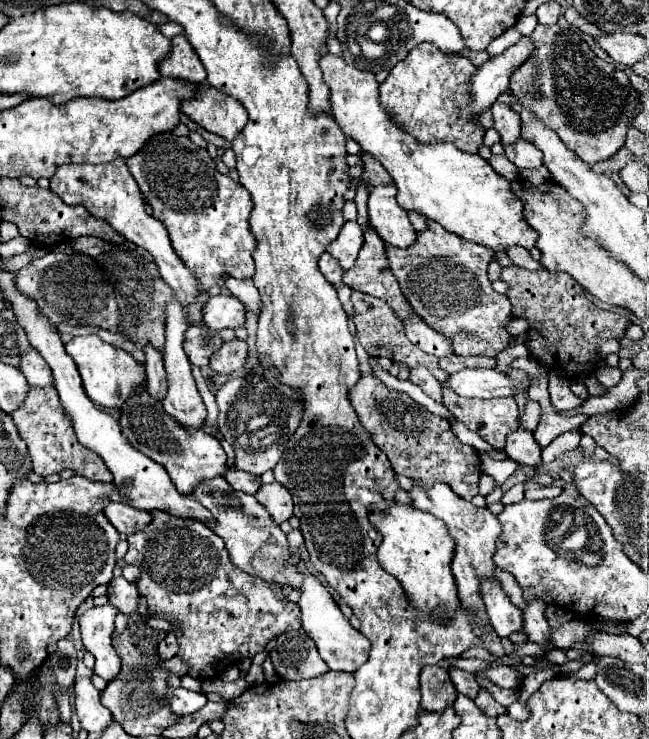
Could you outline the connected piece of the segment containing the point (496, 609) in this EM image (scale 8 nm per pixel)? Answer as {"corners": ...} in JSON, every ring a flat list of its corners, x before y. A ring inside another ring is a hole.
{"corners":[[482,581,482,599,486,603,488,619,500,637,510,637,512,633,522,629,522,611,510,603,498,581]]}

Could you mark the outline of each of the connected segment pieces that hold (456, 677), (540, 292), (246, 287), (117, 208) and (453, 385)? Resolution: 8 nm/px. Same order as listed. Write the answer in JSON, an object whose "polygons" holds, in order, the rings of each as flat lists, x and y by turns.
{"polygons":[[[450,669,450,679,452,679,458,693,466,695,468,699,476,699,480,685,476,683,476,677,472,673,466,673,462,669]],[[504,267,502,269,502,281,508,283,506,297,512,303,512,317,514,319,526,319,530,323,530,333,526,333,526,347,530,355,544,367,548,367,550,373,556,373,560,377,566,377,570,381,576,381,584,375,590,375,590,369,596,369,601,360,596,353,596,347,602,339,620,339,624,337,626,327,630,321,618,313,604,311,596,307,588,297,586,291,566,273,550,273,546,269,542,271,528,271,520,267]],[[228,277,228,279,226,279,226,287,230,289,230,293,232,293,234,297,238,297,238,299,246,305,246,309,250,309,250,311,254,311,254,313,260,313,260,293,258,293,258,289,254,287,252,279,238,281,238,279,234,279,234,277]],[[120,157,104,165,90,165,90,163,62,165,50,177,50,191,56,193,68,205,88,207,88,211,94,217,104,219,128,241,146,249,154,257,162,279,174,289,176,297,186,305,188,319,192,319,192,325,204,325,204,319,200,319,200,315,202,315,204,301,208,301,208,293,200,291,200,283,196,283,196,275,192,275,192,271,188,271,188,267,184,267,182,259,176,255,164,223,160,223,158,219,146,213,144,197,138,189,138,183,134,181,134,177,126,167,126,159]],[[462,369,458,373,448,375,442,387,452,389,462,397,506,397,514,395,516,387,508,375,502,375,494,369]]]}

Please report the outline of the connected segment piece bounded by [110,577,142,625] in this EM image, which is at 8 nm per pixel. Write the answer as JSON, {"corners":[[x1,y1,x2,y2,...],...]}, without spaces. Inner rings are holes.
{"corners":[[114,577,110,581,112,597,110,603,118,607,122,613,130,615,130,625,138,623,142,617,138,615,138,589,134,583,128,583,124,577]]}

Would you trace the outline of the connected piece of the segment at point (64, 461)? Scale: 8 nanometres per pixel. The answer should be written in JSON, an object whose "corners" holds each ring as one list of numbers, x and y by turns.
{"corners":[[32,387,24,405,12,413,12,419,22,439,28,443,34,473,46,477,64,469,72,469,76,475,82,475,90,481,112,481,112,473,108,471,104,461,94,451,88,451,84,445,80,445,80,441,76,439,72,423,68,423,68,415,64,415,64,407,60,407,60,399,54,387]]}

